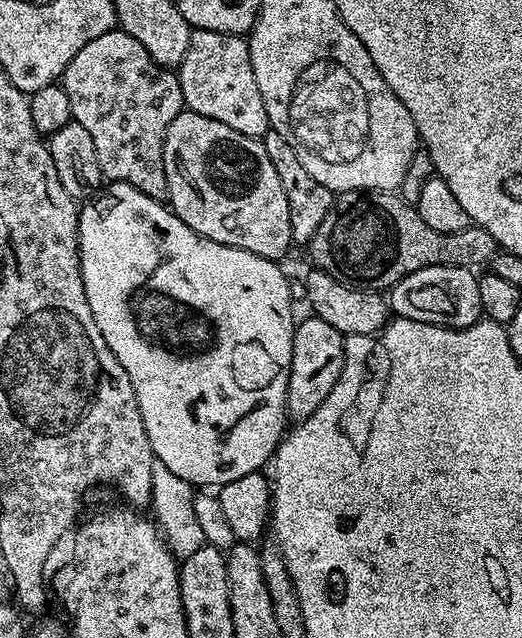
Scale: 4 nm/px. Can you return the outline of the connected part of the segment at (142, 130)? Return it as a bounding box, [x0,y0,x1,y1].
[59,27,185,202]

